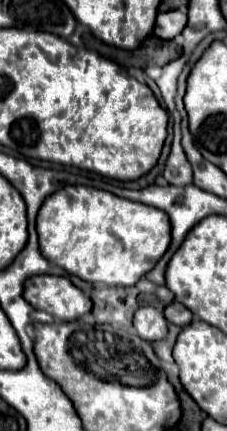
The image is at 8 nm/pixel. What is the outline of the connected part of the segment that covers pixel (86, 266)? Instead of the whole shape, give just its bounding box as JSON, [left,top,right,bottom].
[36,185,170,285]

